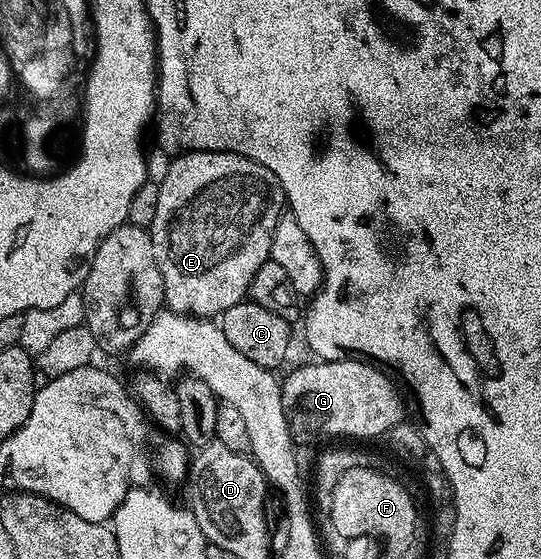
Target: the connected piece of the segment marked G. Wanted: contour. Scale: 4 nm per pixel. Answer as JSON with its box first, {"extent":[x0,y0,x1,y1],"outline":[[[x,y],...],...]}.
{"extent":[281,356,404,439],"outline":[[[355,356],[311,361],[315,362],[289,371],[287,379],[284,377],[281,382],[281,408],[285,408],[287,426],[296,439],[315,438],[322,430],[335,438],[375,438],[378,434],[386,435],[397,423],[404,421],[399,390],[391,383],[392,375],[386,369]]]}

